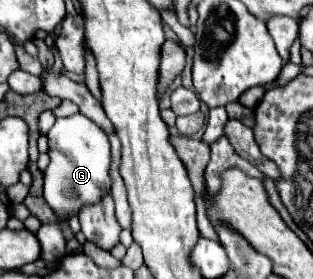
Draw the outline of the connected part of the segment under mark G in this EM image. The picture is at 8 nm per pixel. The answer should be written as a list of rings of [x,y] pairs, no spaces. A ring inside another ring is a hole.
[[[80,112],[56,118],[46,136],[50,146],[50,164],[44,170],[44,198],[60,220],[68,220],[82,204],[98,202],[110,190],[110,142],[106,132]]]

